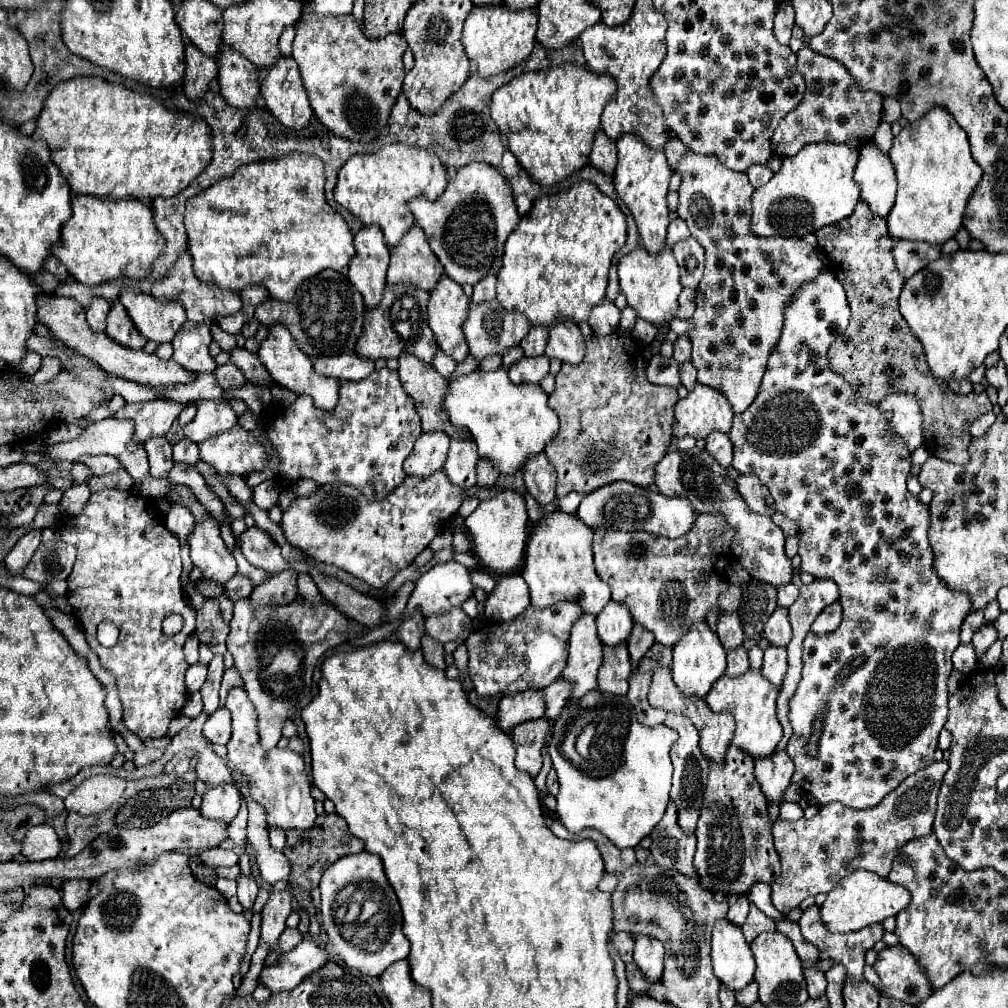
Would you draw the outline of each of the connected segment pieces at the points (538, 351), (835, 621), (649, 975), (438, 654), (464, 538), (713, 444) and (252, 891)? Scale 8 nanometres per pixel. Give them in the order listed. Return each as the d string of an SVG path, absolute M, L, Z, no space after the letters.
M532 327L528 337L524 337L524 341L520 343L520 347L524 349L526 357L538 357L544 353L546 349L546 341L548 341L548 329L536 329Z
M834 603L830 607L826 607L814 621L812 625L812 631L816 635L826 635L826 633L832 633L842 621L842 605L840 603Z
M634 937L634 963L644 973L646 981L656 983L662 977L662 963L664 963L664 947L660 941L652 937Z
M424 635L424 641L422 641L422 653L424 653L424 659L426 659L432 667L446 671L446 663L444 663L444 647L442 647L442 645L436 645L436 641L432 641L432 637L426 637L426 635Z
M456 531L454 533L454 539L452 539L452 547L456 549L456 551L466 551L466 553L472 553L472 545L470 545L470 539L468 539L468 535L466 533L462 533L462 531Z
M710 433L706 439L706 451L724 467L728 469L732 465L732 441L728 435L722 433Z
M240 875L238 877L238 901L244 907L244 911L250 911L252 909L254 899L256 899L256 893L258 893L258 885L256 885L254 877Z

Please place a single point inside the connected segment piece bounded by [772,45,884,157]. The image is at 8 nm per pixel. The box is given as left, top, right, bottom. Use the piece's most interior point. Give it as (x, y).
(835, 108)

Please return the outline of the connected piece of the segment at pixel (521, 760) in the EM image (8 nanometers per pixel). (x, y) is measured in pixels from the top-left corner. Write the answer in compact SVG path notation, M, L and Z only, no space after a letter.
M536 719L530 723L526 721L510 733L516 747L516 767L532 777L536 777L542 767L540 751L544 745L544 733L548 731L548 725L550 721L546 719Z

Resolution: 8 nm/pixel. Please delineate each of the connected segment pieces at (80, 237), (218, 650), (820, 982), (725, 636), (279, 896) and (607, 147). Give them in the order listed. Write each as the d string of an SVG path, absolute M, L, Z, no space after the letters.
M76 195L72 201L72 217L62 227L62 243L52 253L76 281L94 287L118 277L132 281L146 279L156 259L164 253L164 243L166 239L154 225L152 209L142 201L104 201L92 195Z
M206 599L204 607L200 609L196 617L196 637L200 643L206 643L214 655L226 653L226 637L228 637L228 625L224 623L218 601Z
M804 965L804 977L808 983L808 994L812 999L822 997L826 991L826 981L824 981L824 971L820 971L816 965Z
M730 611L722 613L722 617L718 619L718 625L716 625L716 633L718 633L726 651L740 647L744 641L744 633L742 633L738 613L730 613Z
M272 891L268 903L262 911L260 939L268 945L268 953L278 951L278 939L280 939L282 931L286 929L284 921L292 913L290 901L292 901L290 891Z
M604 131L596 133L592 155L590 155L590 165L606 175L614 175L616 171L616 143L608 139Z

